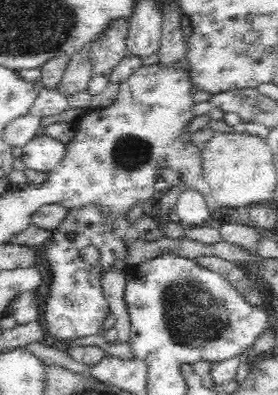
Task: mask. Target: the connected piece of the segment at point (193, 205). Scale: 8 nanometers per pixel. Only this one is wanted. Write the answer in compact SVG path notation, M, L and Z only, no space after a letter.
M185 188L178 196L172 217L184 228L195 229L209 220L205 199Z

